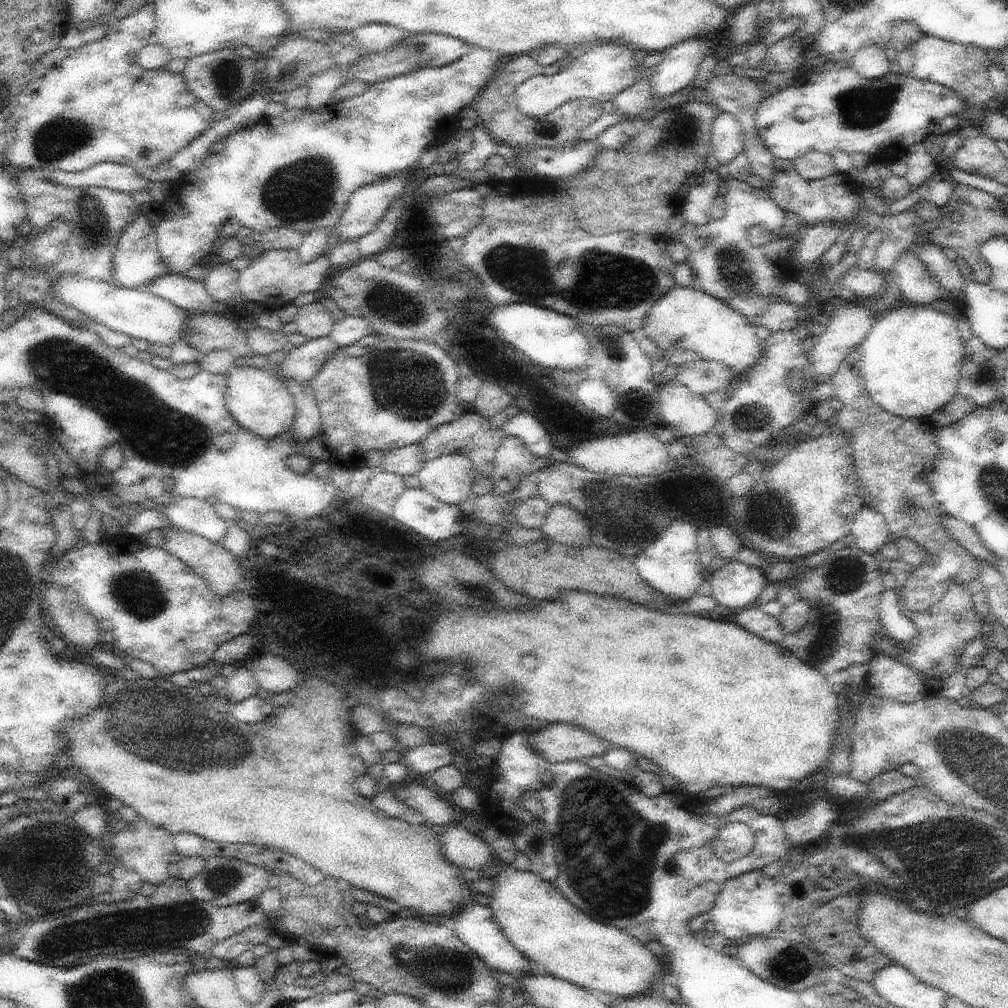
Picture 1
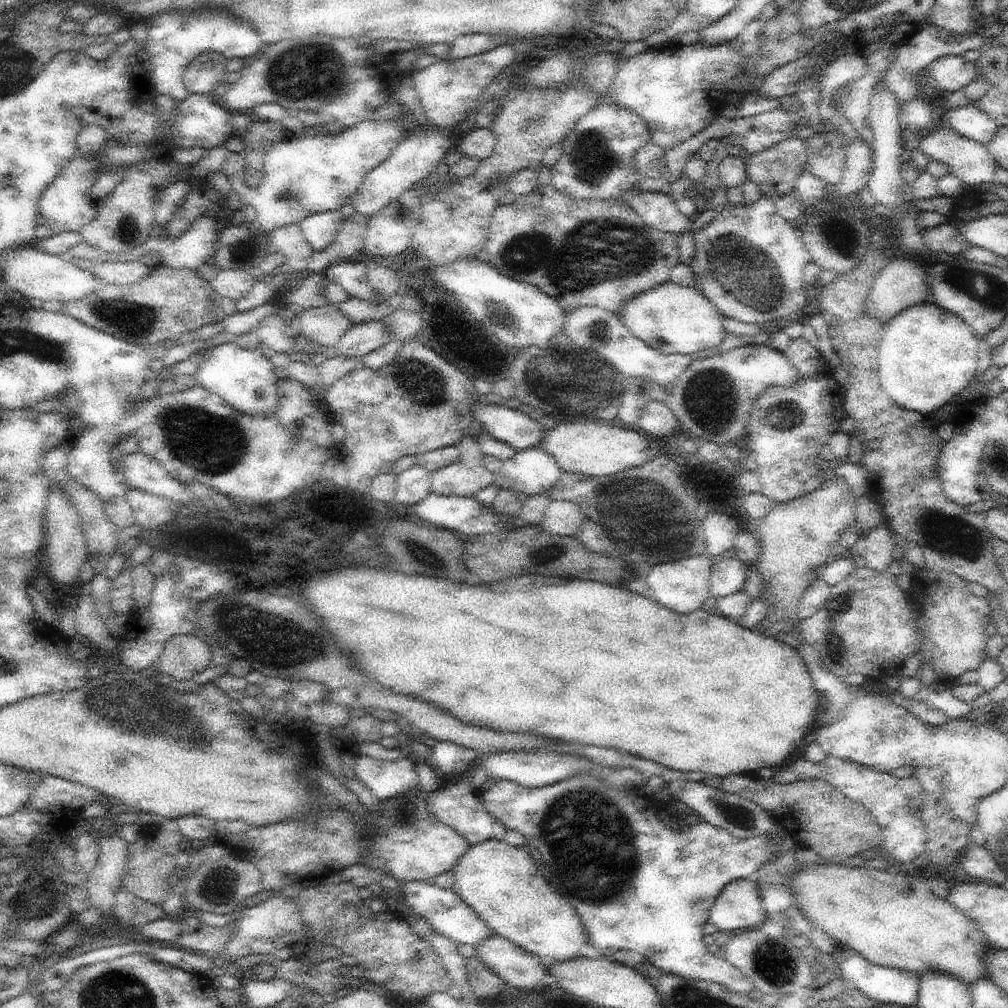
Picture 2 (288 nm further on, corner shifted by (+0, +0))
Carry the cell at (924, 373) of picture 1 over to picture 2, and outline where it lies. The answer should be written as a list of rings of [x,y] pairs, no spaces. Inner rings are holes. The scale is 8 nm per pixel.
[[[933,302],[915,304],[899,312],[883,328],[877,348],[879,388],[899,408],[921,416],[935,414],[945,404],[959,400],[961,390],[975,378],[983,362],[979,344],[971,328],[951,312],[941,310]]]

